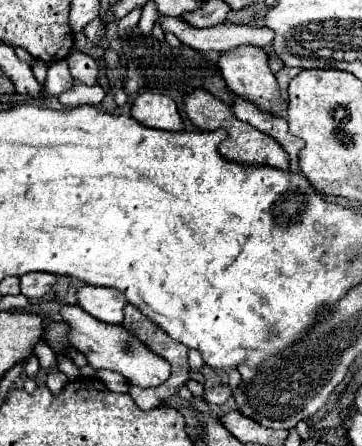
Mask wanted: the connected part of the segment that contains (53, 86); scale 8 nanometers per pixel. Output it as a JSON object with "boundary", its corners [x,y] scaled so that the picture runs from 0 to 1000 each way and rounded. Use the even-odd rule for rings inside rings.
{"boundary":[[[182,135],[146,139],[130,159],[122,186],[127,217],[163,215],[174,204],[196,197],[199,191],[202,175]]]}

